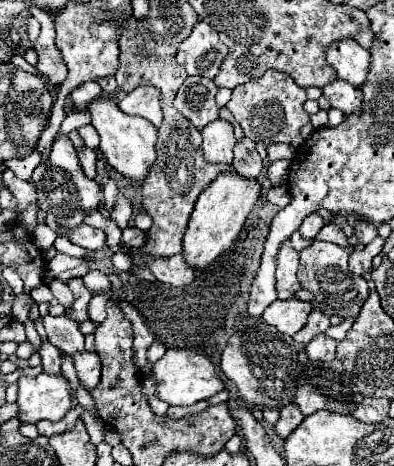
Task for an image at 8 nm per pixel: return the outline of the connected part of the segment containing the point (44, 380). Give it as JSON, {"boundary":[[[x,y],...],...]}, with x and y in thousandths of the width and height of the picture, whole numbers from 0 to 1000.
{"boundary":[[[114,798],[89,811],[53,807],[43,828],[43,897],[53,901],[53,910],[94,910],[104,901],[145,906],[180,876],[175,824],[160,807],[124,807]]]}

